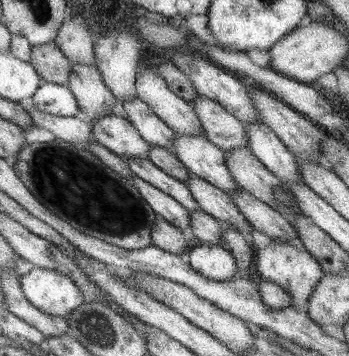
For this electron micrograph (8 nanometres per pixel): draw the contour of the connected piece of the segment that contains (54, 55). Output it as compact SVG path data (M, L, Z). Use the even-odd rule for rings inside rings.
M55 41L31 47L30 63L42 79L59 86L68 84L72 64Z

